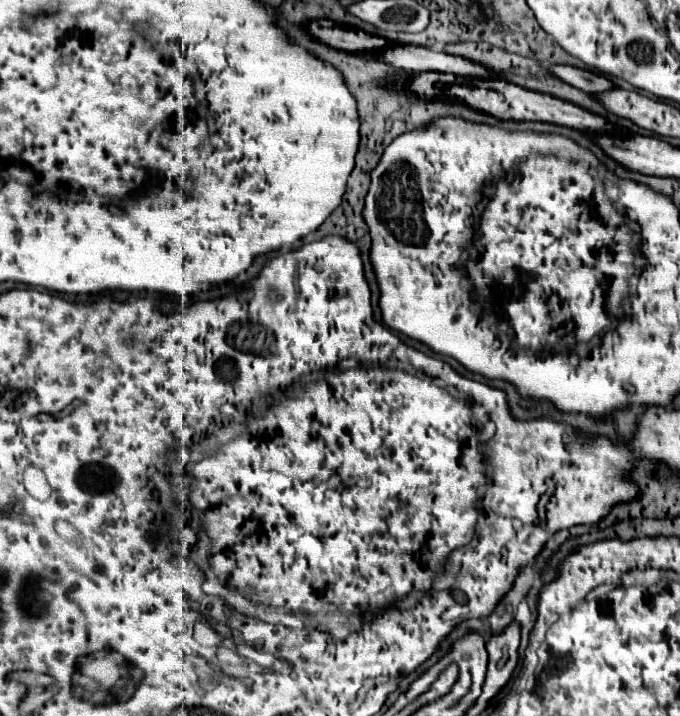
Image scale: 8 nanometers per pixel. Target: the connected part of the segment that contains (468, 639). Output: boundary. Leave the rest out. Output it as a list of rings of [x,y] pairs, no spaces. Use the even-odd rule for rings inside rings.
[[[468,634],[452,646],[452,652],[448,656],[452,656],[452,664],[456,664],[456,660],[464,660],[464,664],[468,664],[468,672],[472,672],[472,700],[476,700],[482,692],[488,666],[484,638],[478,634]]]

